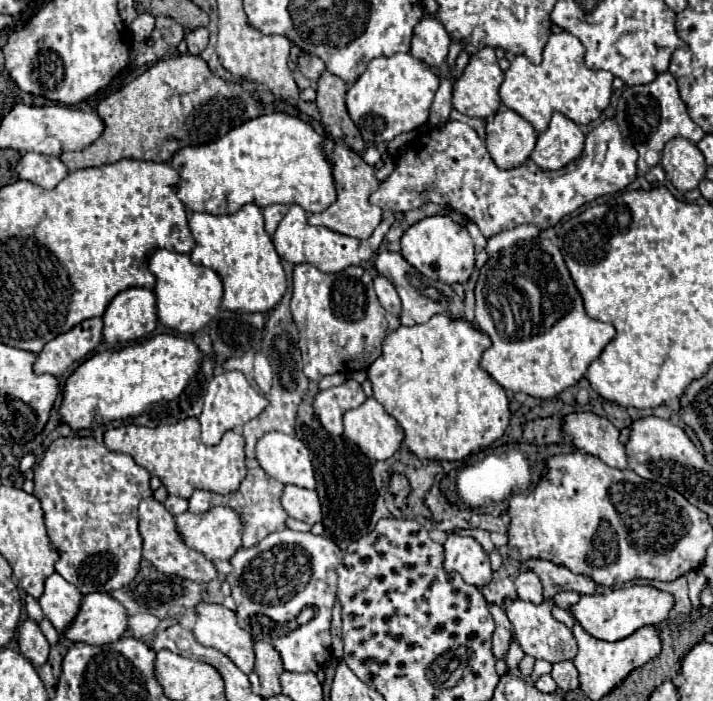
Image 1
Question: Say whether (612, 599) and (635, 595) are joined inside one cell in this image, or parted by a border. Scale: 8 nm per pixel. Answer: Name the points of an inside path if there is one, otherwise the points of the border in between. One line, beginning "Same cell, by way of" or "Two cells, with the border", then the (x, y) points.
Same cell, by way of (624, 597)

